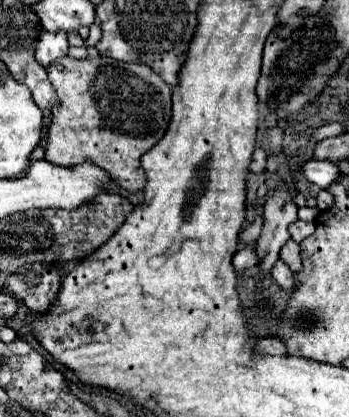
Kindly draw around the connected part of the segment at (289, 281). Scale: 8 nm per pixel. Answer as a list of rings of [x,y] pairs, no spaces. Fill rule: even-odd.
[[[283,261],[275,263],[275,267],[273,267],[273,271],[271,271],[271,277],[277,281],[277,285],[279,285],[283,291],[291,291],[291,289],[295,287],[295,275],[291,273],[291,269],[289,269]]]

